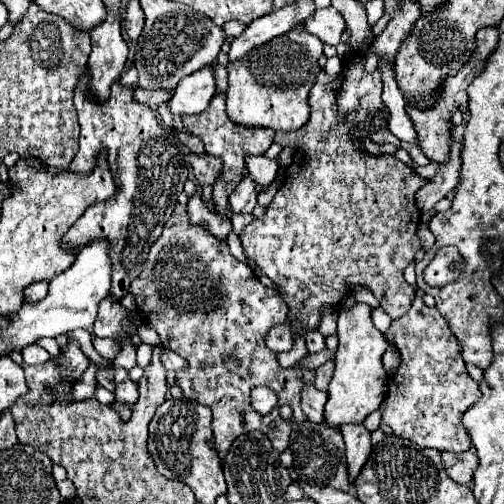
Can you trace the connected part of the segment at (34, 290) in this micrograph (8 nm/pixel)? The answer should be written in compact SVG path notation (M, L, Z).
M36 281L24 289L26 301L42 301L48 293L48 281Z

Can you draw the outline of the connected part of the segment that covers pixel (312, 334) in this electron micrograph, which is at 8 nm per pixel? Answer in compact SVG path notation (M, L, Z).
M306 331L306 349L308 349L308 355L322 351L324 349L324 335L320 331Z

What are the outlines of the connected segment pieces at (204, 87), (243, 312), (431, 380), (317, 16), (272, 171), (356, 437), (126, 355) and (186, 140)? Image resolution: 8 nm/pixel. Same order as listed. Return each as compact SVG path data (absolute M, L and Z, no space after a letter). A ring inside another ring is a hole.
M208 65L196 73L184 77L170 99L170 109L174 115L196 115L208 109L210 99L216 91L214 67Z
M176 205L176 209L172 211L170 219L164 225L162 235L150 247L142 273L132 281L130 293L134 295L140 317L144 317L144 323L156 329L156 333L162 339L162 345L170 347L172 351L176 351L180 357L188 361L188 369L176 373L176 383L180 385L184 397L196 399L198 403L208 405L212 409L214 415L212 429L214 429L214 439L220 459L224 459L228 447L238 435L244 435L252 429L262 431L266 437L270 437L274 449L284 451L288 447L292 425L306 421L306 415L300 409L300 391L304 385L310 385L314 381L314 371L302 371L298 367L282 369L276 361L276 355L264 345L266 331L278 323L284 323L288 317L288 307L284 299L274 289L262 285L254 275L254 271L228 251L226 241L214 237L210 231L206 231L200 225L192 225L184 205ZM234 353L238 353L240 367L236 371L228 371L224 359L232 359ZM256 385L270 387L278 397L278 405L268 415L260 415L250 405L250 391ZM282 405L292 407L294 411L292 419L286 421L280 417ZM270 423L276 423L276 427L272 429Z
M414 297L410 311L392 321L384 337L398 349L402 361L396 373L388 377L388 393L380 405L382 423L388 425L394 435L414 441L420 447L438 451L470 449L472 441L468 429L462 425L462 415L478 401L480 389L466 373L458 339L438 309L428 307L422 297Z
M326 7L326 9L316 9L316 13L304 21L304 29L316 35L322 43L336 47L344 33L344 21L334 7Z
M252 155L248 159L248 177L252 177L256 191L262 191L264 185L268 185L276 179L278 167L280 167L278 159L268 159L264 155L256 155L256 157Z
M342 425L340 433L346 443L346 467L348 467L348 481L352 487L354 479L360 475L362 467L366 465L372 453L370 433L362 425Z
M124 341L120 353L118 353L116 359L114 359L114 365L116 365L116 367L122 367L122 369L126 369L126 371L130 371L132 367L136 367L136 349L132 347L130 341Z
M178 133L178 137L180 137L180 141L182 141L192 153L204 153L204 143L202 143L202 139L198 139L198 137L190 135L190 133Z

